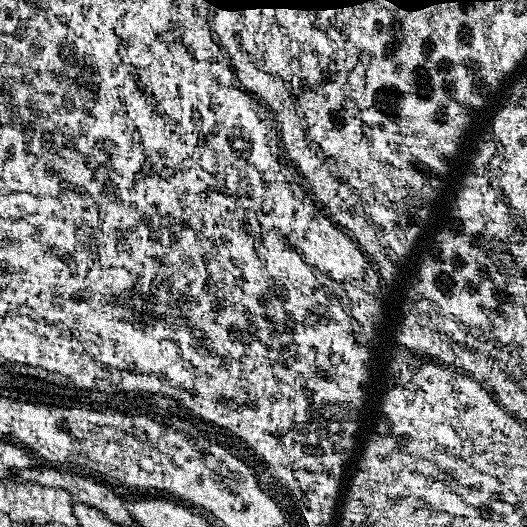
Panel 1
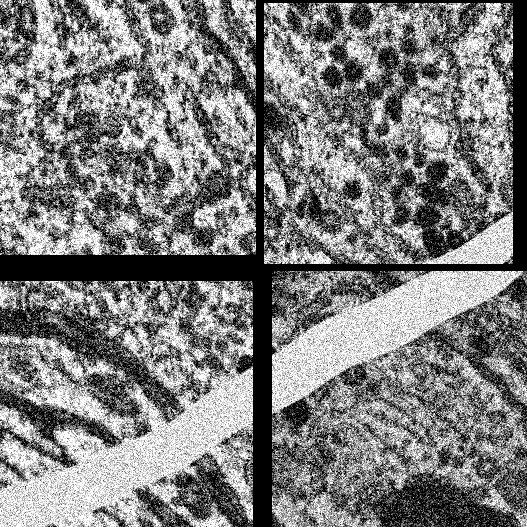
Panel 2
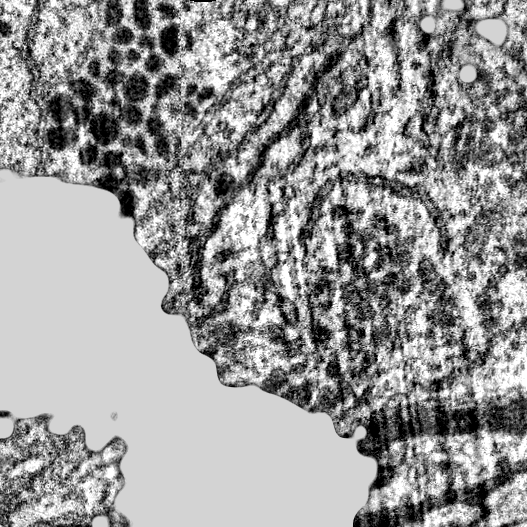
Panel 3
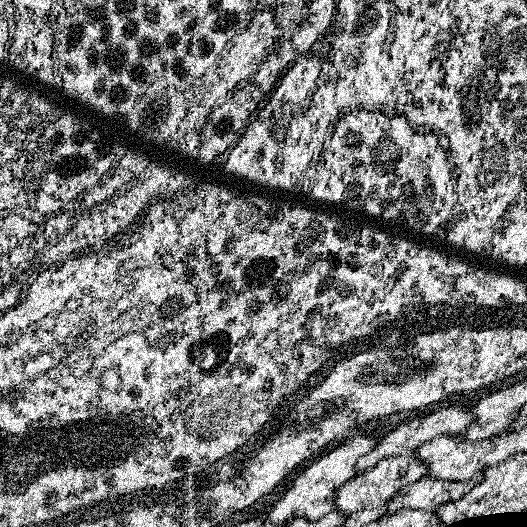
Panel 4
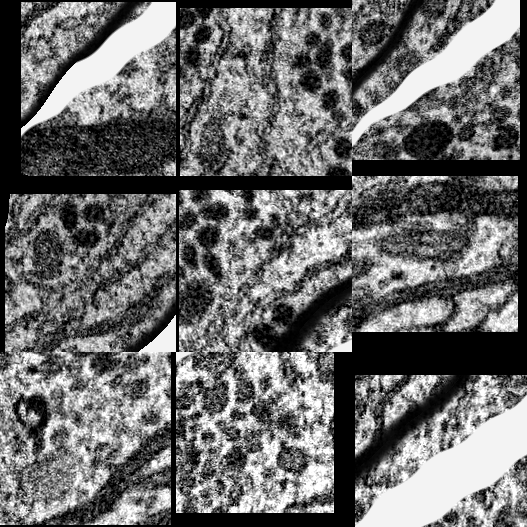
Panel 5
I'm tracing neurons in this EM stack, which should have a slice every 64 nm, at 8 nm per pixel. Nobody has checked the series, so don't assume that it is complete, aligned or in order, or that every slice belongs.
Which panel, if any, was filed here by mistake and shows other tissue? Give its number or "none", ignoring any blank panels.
none

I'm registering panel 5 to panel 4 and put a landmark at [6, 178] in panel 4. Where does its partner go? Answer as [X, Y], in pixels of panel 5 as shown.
[20, 244]

